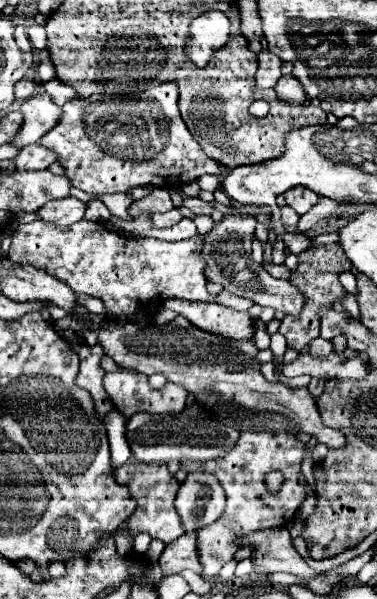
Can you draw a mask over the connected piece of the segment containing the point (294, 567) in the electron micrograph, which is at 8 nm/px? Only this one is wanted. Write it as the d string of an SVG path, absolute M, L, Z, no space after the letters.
M288 529L258 531L258 533L252 533L248 539L239 537L236 539L236 543L241 546L254 547L258 575L284 571L284 573L292 573L304 581L310 581L316 577L316 573L310 569L310 565L292 547L292 537L290 537Z

